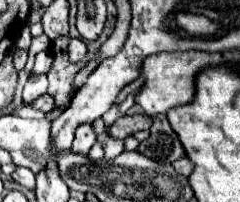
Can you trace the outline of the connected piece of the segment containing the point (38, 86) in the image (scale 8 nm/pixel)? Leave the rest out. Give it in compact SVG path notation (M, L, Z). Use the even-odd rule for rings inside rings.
M31 73L31 77L27 79L25 87L23 87L23 103L31 103L33 99L41 97L47 93L47 75L41 73Z

